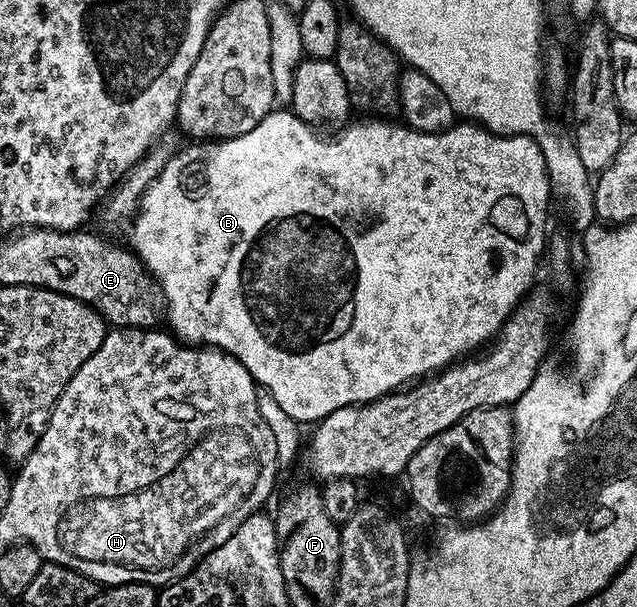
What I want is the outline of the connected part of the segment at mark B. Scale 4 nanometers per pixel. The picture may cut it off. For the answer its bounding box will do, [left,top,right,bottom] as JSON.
[130,111,550,423]

